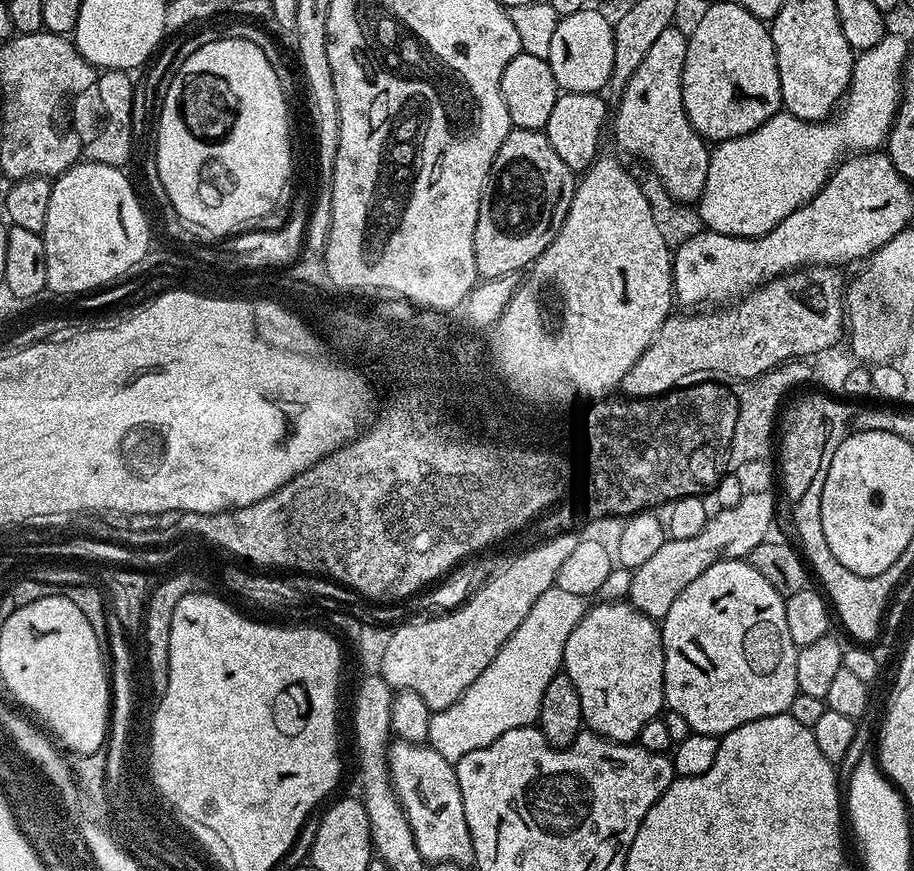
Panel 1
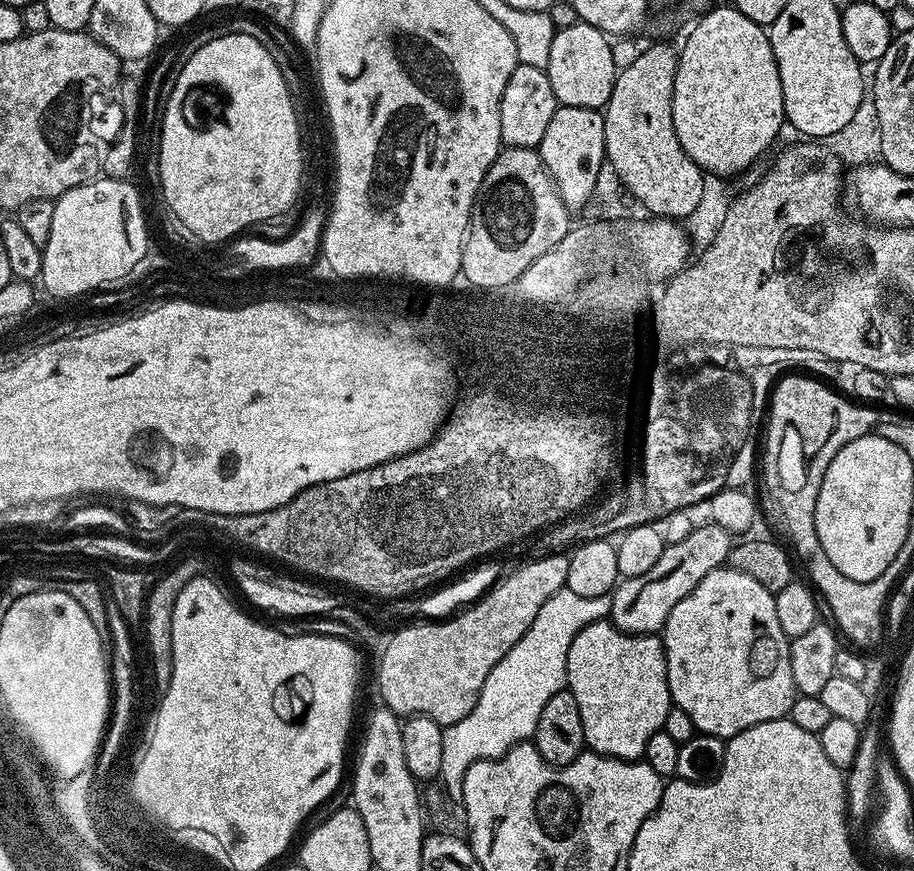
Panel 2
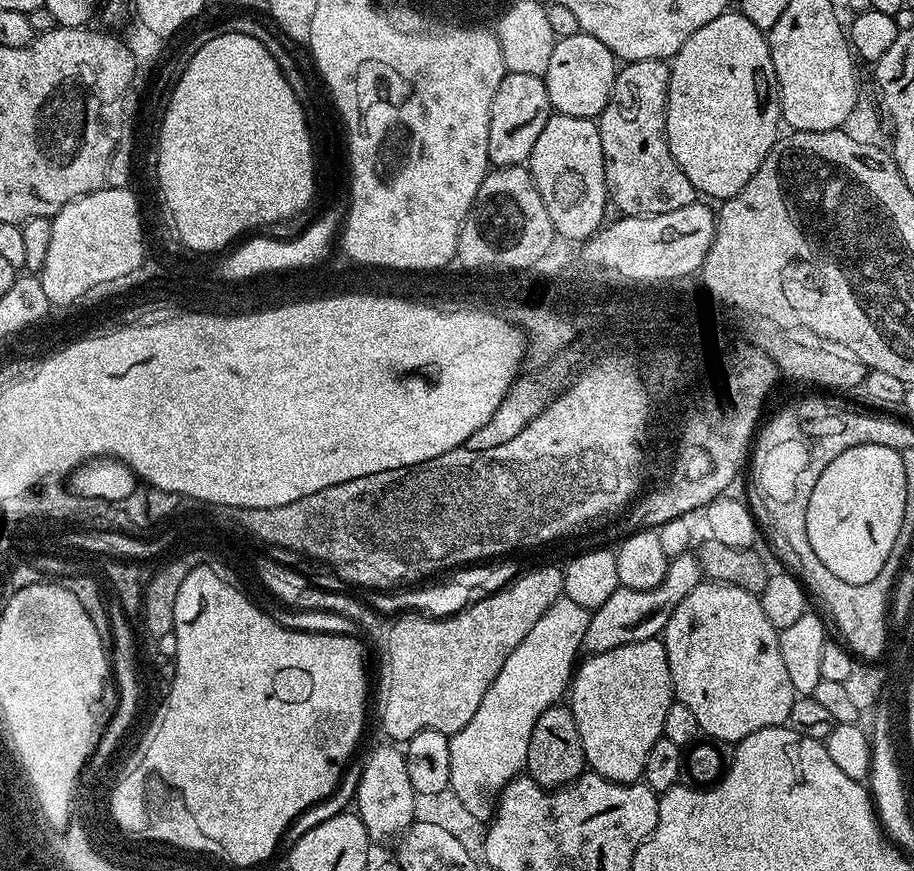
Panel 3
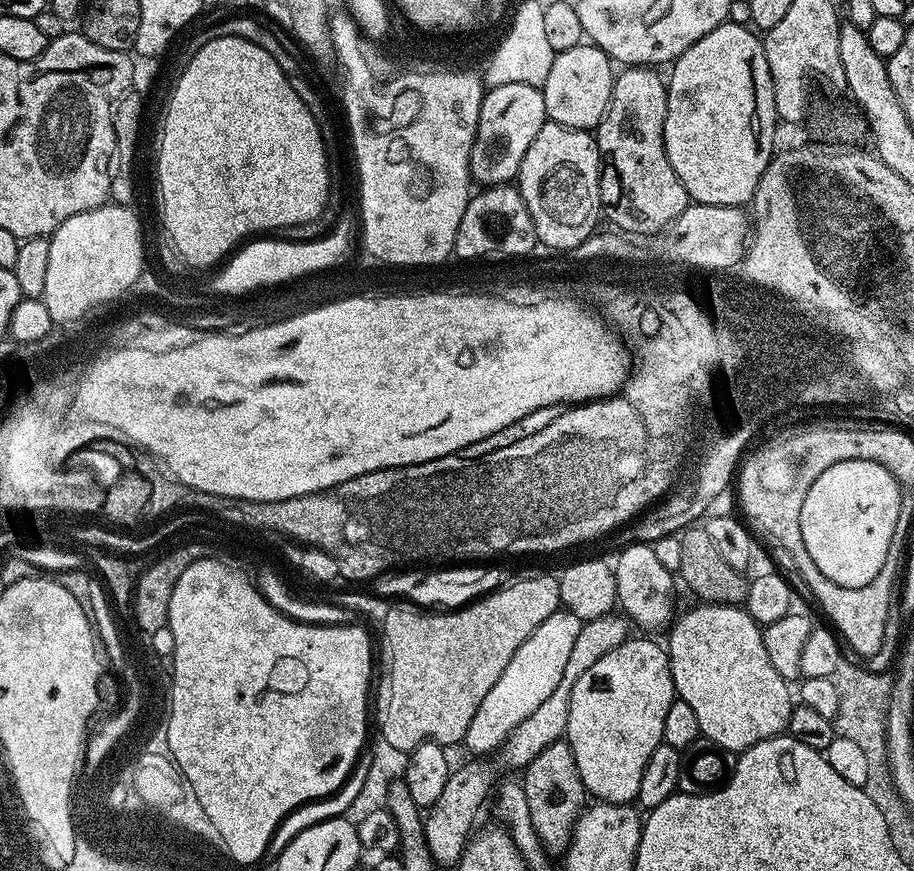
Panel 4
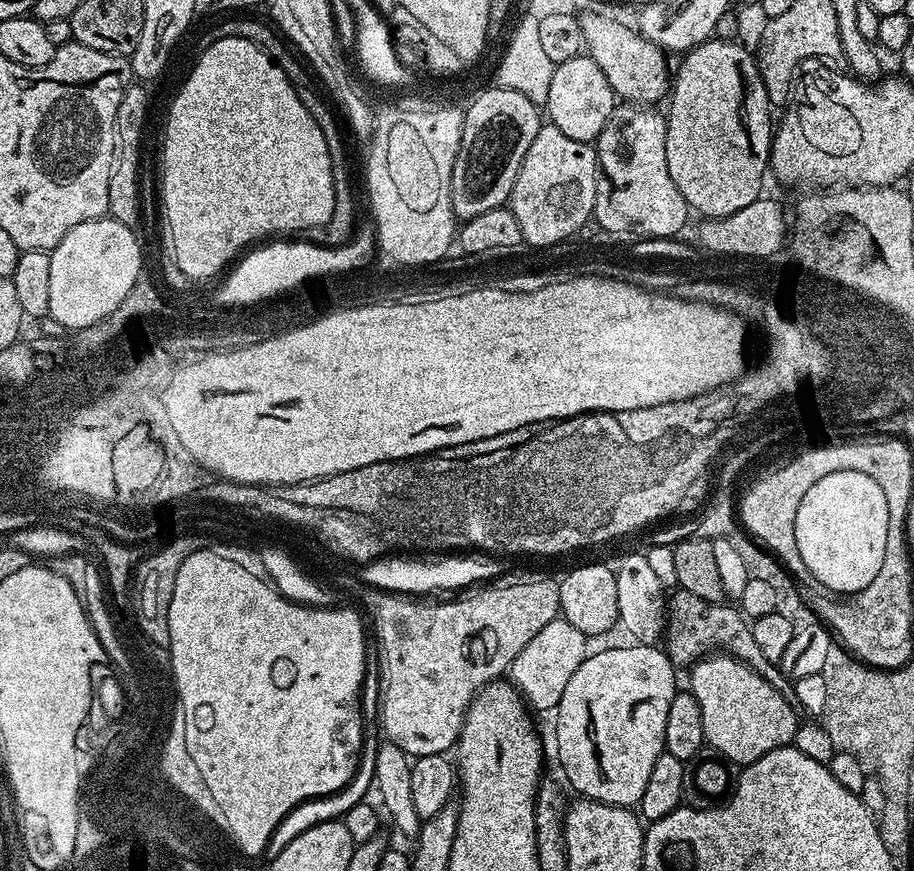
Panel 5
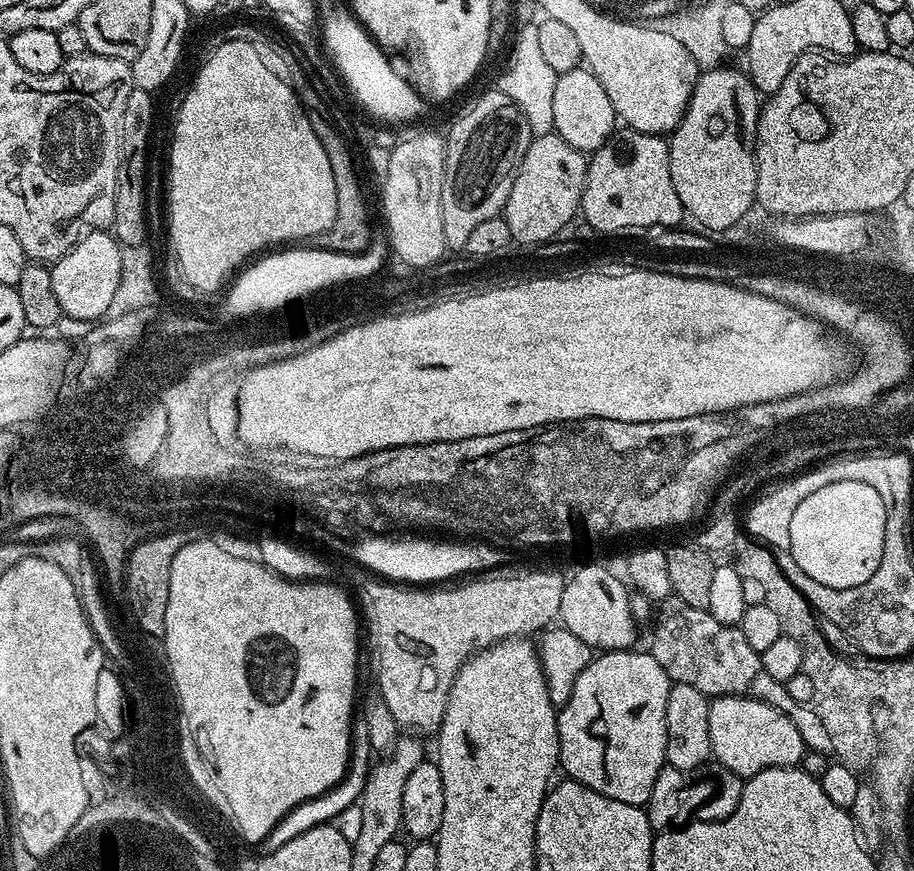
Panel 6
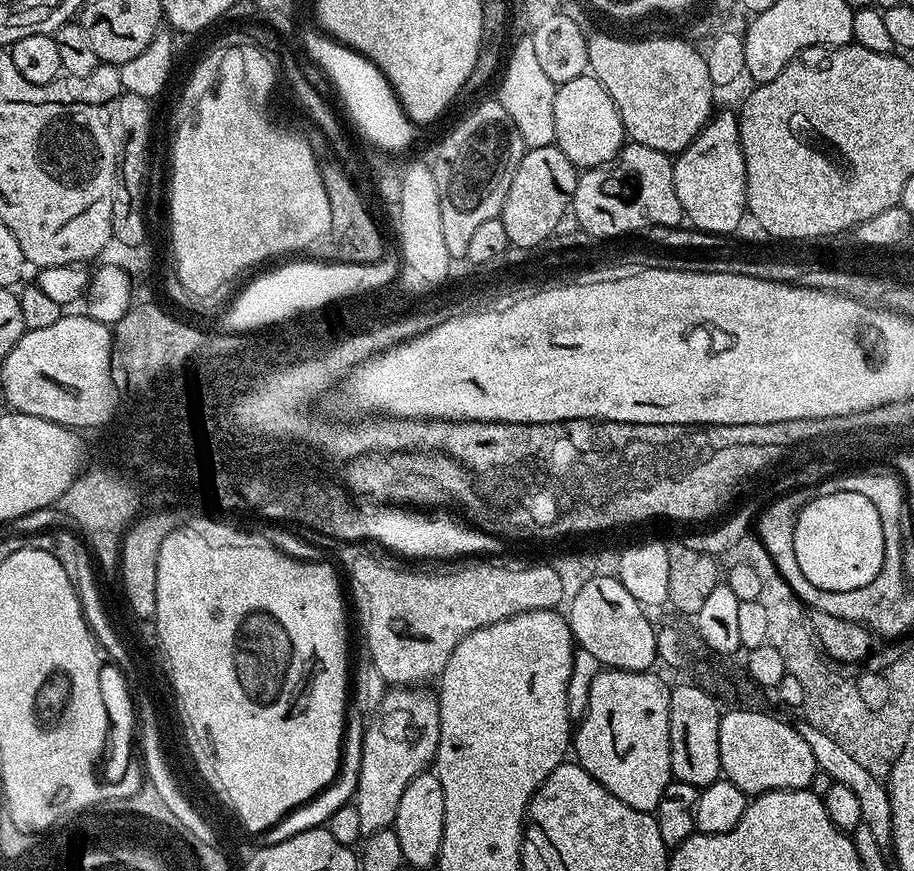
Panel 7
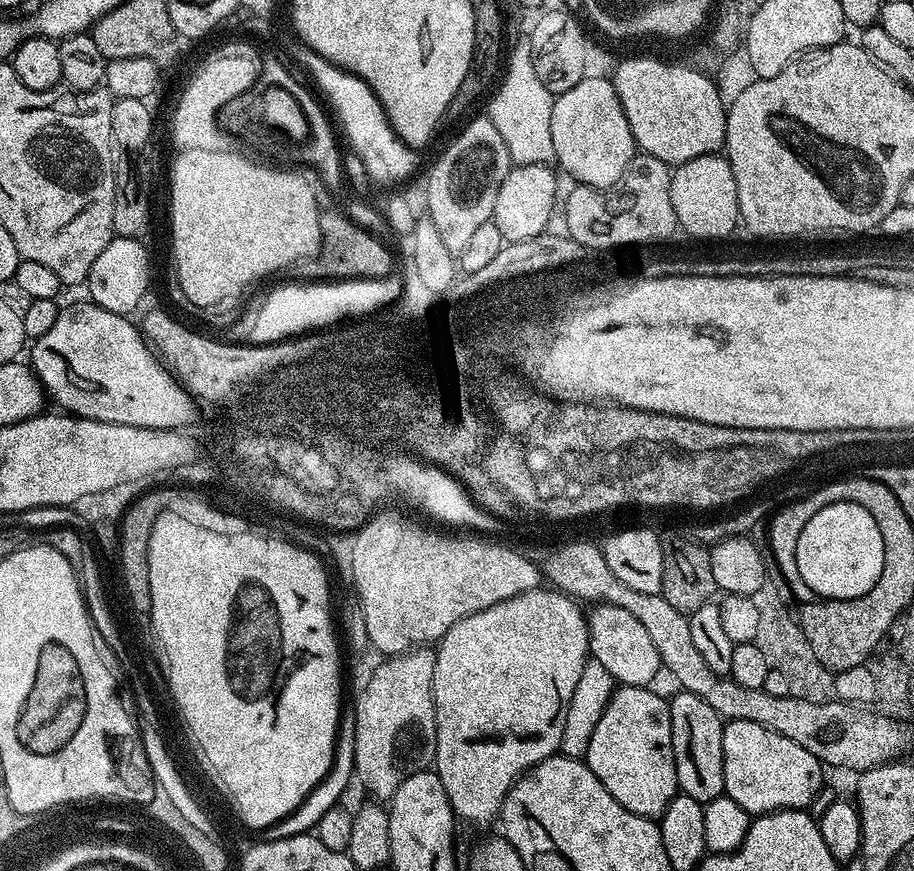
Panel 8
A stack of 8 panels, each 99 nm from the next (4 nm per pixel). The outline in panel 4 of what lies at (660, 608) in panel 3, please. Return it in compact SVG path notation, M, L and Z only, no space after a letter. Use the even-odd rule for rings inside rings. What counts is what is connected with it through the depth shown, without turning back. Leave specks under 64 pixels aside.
M609 614L581 623L578 638L570 650L570 662L566 662L566 674L562 674L562 682L558 682L554 694L550 694L550 698L546 698L546 702L542 702L542 706L538 706L538 710L530 714L530 718L523 720L515 730L508 733L506 744L507 748L509 747L510 759L523 761L525 756L528 760L538 758L538 754L542 754L546 746L550 746L567 733L570 718L570 694L574 690L574 682L578 682L578 678L582 678L582 674L586 674L586 670L590 670L590 666L594 666L594 662L598 662L602 654L610 654L610 650L622 646L625 640L629 639L628 628L630 629L630 621L624 614ZM527 748L528 753L524 756Z

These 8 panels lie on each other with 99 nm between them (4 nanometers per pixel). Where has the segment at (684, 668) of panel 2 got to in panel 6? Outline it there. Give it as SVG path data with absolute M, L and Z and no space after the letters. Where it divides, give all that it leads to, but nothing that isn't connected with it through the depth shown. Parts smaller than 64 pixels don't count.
M718 696L710 703L710 746L715 763L747 778L767 768L799 765L806 749L797 727L782 711L748 696Z

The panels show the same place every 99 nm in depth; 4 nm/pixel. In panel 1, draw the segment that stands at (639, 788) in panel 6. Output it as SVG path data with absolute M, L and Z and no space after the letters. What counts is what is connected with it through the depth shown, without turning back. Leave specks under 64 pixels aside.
M630 602L596 604L570 630L562 672L578 690L587 731L630 744L639 737L642 726L666 708L661 625Z

